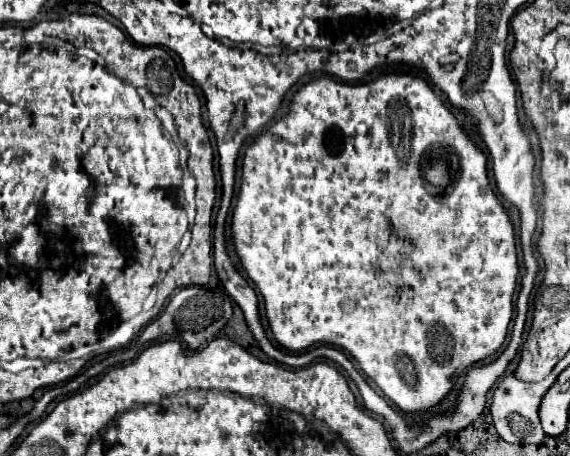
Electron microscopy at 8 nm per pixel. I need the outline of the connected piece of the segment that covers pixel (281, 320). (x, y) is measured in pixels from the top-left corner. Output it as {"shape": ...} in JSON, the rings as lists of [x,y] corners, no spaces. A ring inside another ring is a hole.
{"shape":[[[382,73],[372,79],[370,85],[346,85],[336,83],[334,77],[322,75],[302,85],[292,95],[288,113],[272,123],[266,133],[258,135],[244,151],[242,181],[230,221],[230,241],[242,269],[254,281],[264,299],[266,319],[274,339],[294,353],[306,351],[314,345],[332,345],[346,351],[358,363],[360,371],[366,373],[404,415],[412,417],[436,409],[454,389],[456,379],[474,363],[494,355],[506,339],[508,323],[512,319],[512,295],[520,273],[514,225],[506,207],[490,189],[486,155],[462,129],[444,99],[422,77],[408,73]]]}

